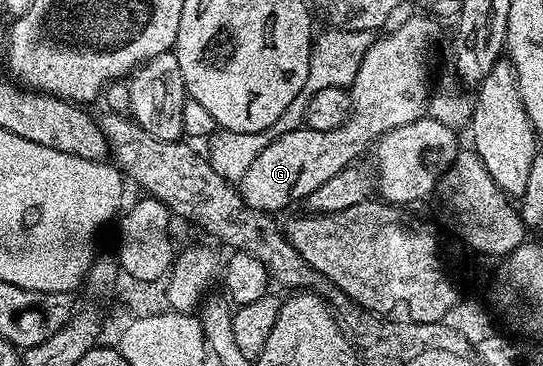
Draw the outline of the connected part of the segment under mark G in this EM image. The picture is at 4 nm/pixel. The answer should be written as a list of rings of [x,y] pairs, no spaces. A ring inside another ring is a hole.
[[[420,16],[407,18],[390,33],[382,32],[378,41],[369,41],[369,49],[363,55],[349,89],[349,118],[335,127],[335,131],[315,131],[308,127],[295,129],[275,139],[256,156],[239,182],[240,195],[252,209],[277,215],[293,200],[304,202],[311,191],[323,187],[327,179],[354,164],[360,158],[357,156],[365,148],[374,146],[381,136],[420,119],[431,96],[429,56],[441,33],[438,18]]]

